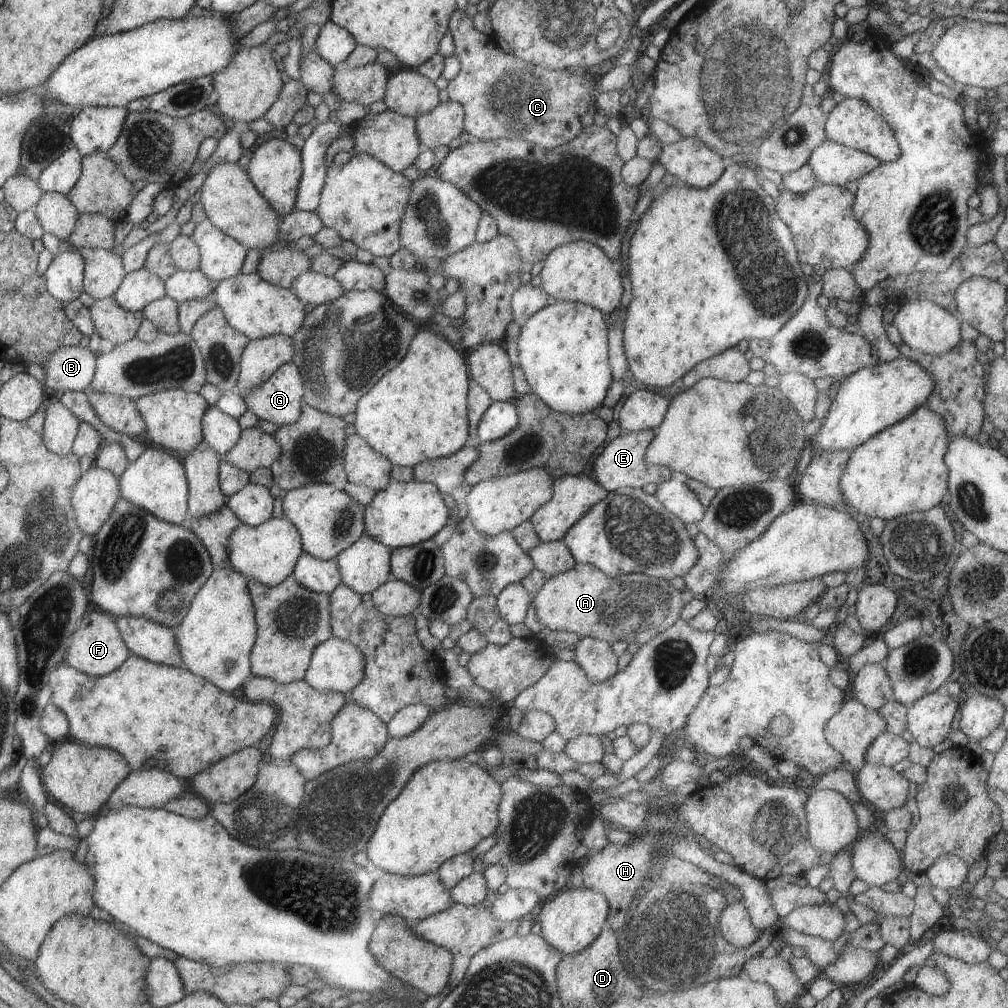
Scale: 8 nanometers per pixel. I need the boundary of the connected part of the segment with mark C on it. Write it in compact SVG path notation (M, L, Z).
M455 9L453 14L449 15L448 18L448 31L451 33L452 41L454 44L454 52L456 54L457 60L460 62L460 69L457 76L454 76L450 81L448 81L445 90L448 94L449 101L458 102L464 110L464 130L469 135L470 139L479 139L480 141L492 141L499 139L521 139L533 146L541 147L542 149L549 150L555 148L556 146L565 144L570 140L573 140L582 129L581 122L579 118L587 112L595 110L595 97L596 97L596 82L593 79L593 73L596 73L595 69L589 67L569 67L568 69L555 69L551 70L547 67L542 67L524 60L517 58L511 53L504 52L500 47L498 47L493 39L493 37L488 37L486 34L479 32L473 28L471 18L467 16L464 10Z

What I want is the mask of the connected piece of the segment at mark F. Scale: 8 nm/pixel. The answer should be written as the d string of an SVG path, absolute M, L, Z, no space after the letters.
M92 606L71 634L63 663L89 676L102 677L121 666L130 654L116 627L115 617Z

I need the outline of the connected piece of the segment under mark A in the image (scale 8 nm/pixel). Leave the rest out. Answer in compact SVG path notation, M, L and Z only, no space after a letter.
M576 563L569 570L548 577L532 596L532 602L535 620L544 628L575 632L579 638L589 637L609 644L618 640L645 644L679 619L683 608L680 592L665 579L643 573L610 577L587 563Z

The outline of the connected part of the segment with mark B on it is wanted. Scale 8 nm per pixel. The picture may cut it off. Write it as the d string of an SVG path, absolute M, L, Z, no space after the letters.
M62 346L49 353L40 366L49 390L83 391L92 382L96 357L87 347Z

